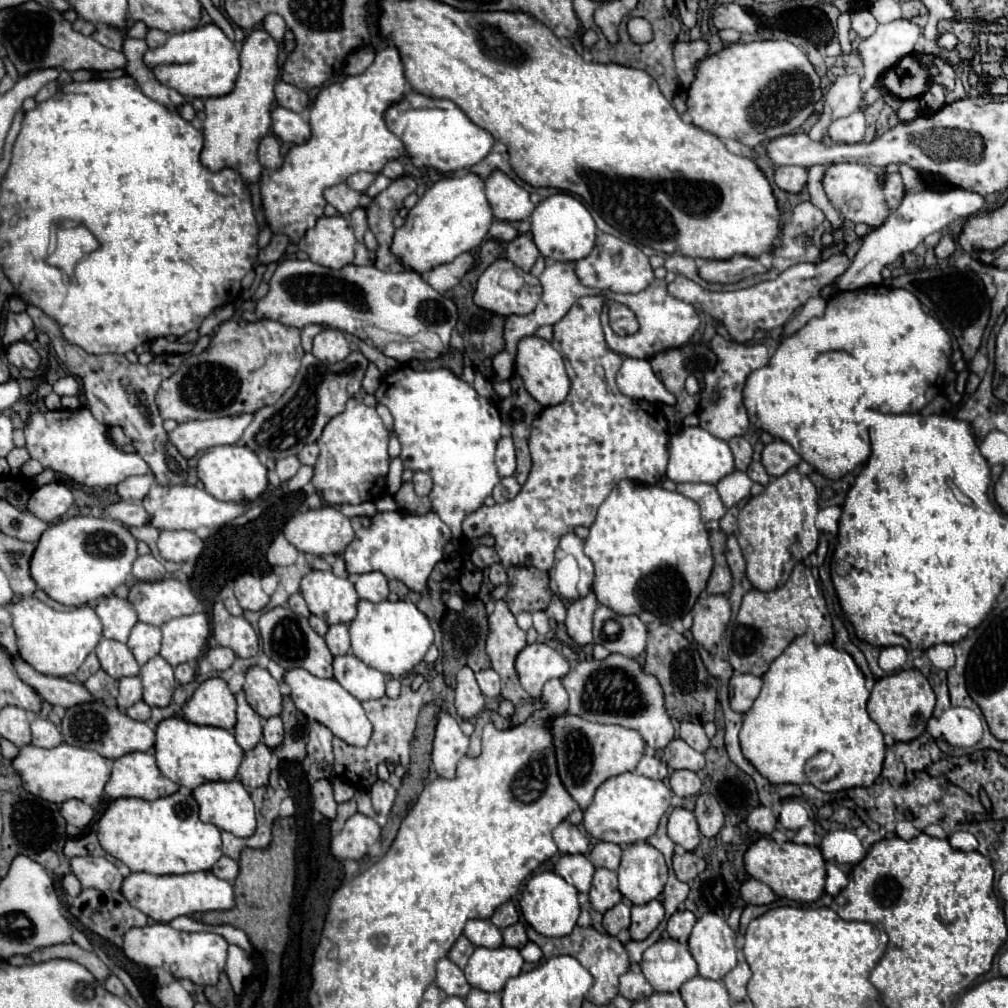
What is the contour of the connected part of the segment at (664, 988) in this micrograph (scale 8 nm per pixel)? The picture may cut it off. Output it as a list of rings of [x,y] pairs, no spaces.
[[[661,938],[643,952],[641,972],[655,992],[679,992],[681,984],[697,974],[697,964],[687,946]]]

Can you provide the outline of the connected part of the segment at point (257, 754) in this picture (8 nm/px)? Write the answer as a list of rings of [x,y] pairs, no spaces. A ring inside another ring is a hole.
[[[257,744],[253,750],[245,752],[239,770],[237,770],[237,778],[247,786],[247,788],[259,788],[259,786],[267,786],[269,782],[269,762],[273,758],[273,752],[265,746],[265,744]]]

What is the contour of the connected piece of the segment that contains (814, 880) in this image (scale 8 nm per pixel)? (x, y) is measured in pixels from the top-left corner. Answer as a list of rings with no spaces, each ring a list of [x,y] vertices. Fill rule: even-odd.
[[[759,838],[745,852],[745,870],[767,884],[775,894],[795,902],[815,902],[825,890],[825,860],[817,846],[803,846],[795,842],[777,844],[771,838]]]

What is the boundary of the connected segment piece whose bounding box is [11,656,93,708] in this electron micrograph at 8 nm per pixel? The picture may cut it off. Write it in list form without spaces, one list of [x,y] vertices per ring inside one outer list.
[[[11,656],[11,664],[15,674],[29,684],[43,700],[47,700],[51,706],[63,706],[71,708],[75,704],[83,704],[87,700],[93,700],[93,696],[83,688],[83,684],[69,682],[67,678],[55,678],[55,676],[45,676],[37,672],[31,664],[27,664],[19,656]]]

